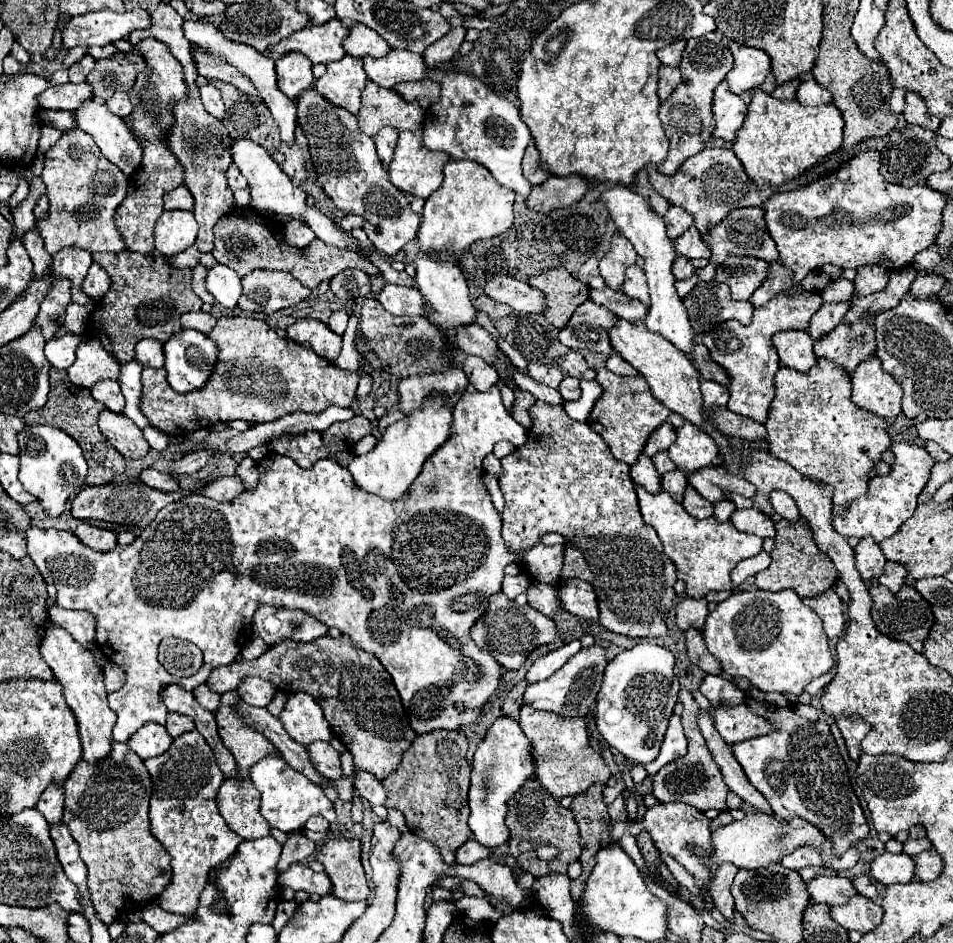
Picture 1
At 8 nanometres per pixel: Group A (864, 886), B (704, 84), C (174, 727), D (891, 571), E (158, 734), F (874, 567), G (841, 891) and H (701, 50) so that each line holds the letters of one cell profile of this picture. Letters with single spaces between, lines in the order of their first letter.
A
B H
C
D
E
F
G

